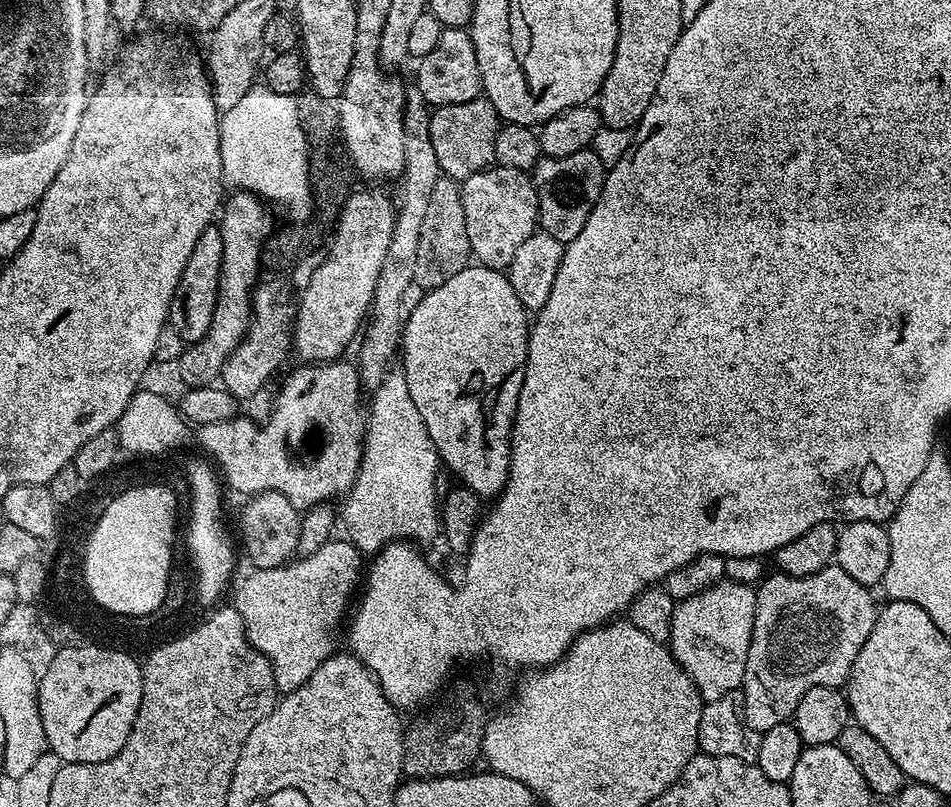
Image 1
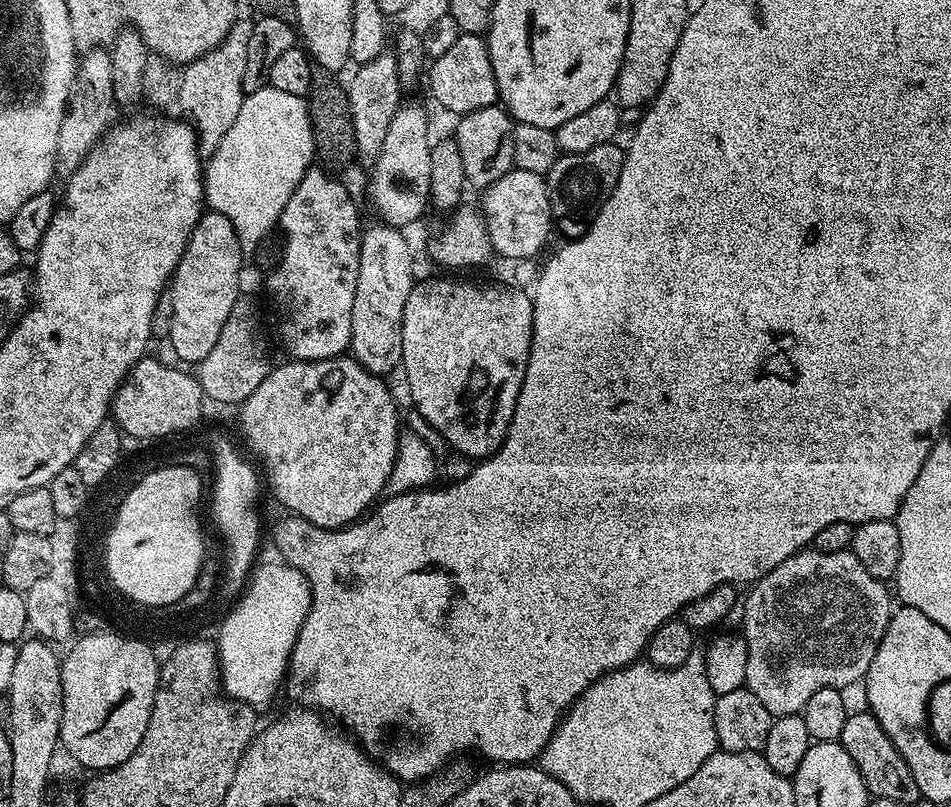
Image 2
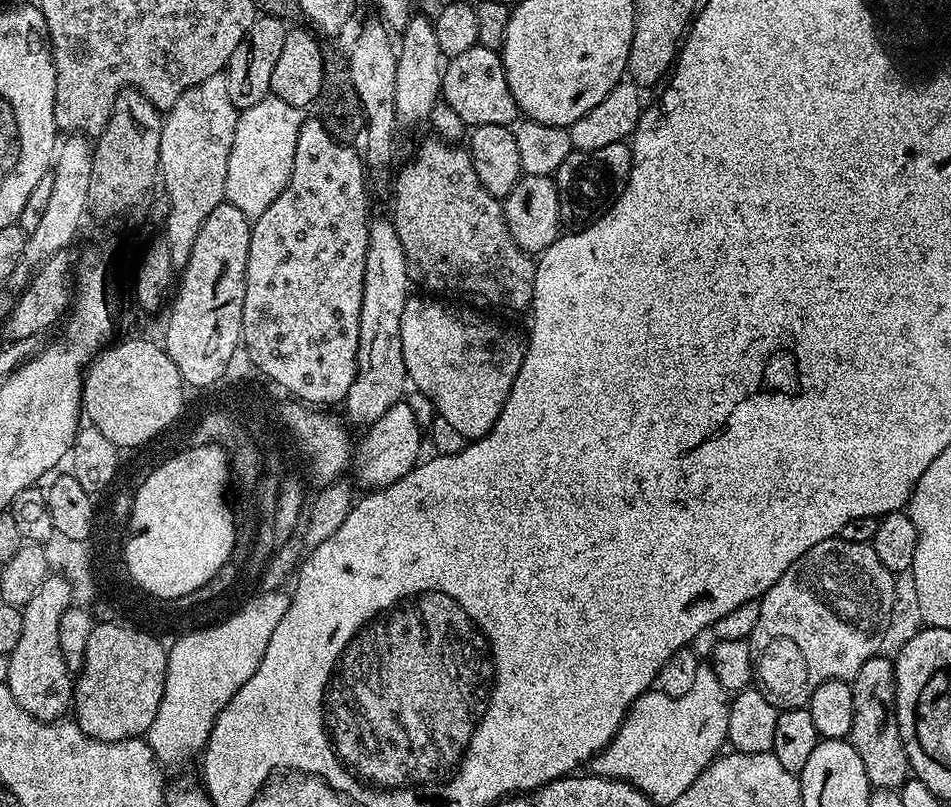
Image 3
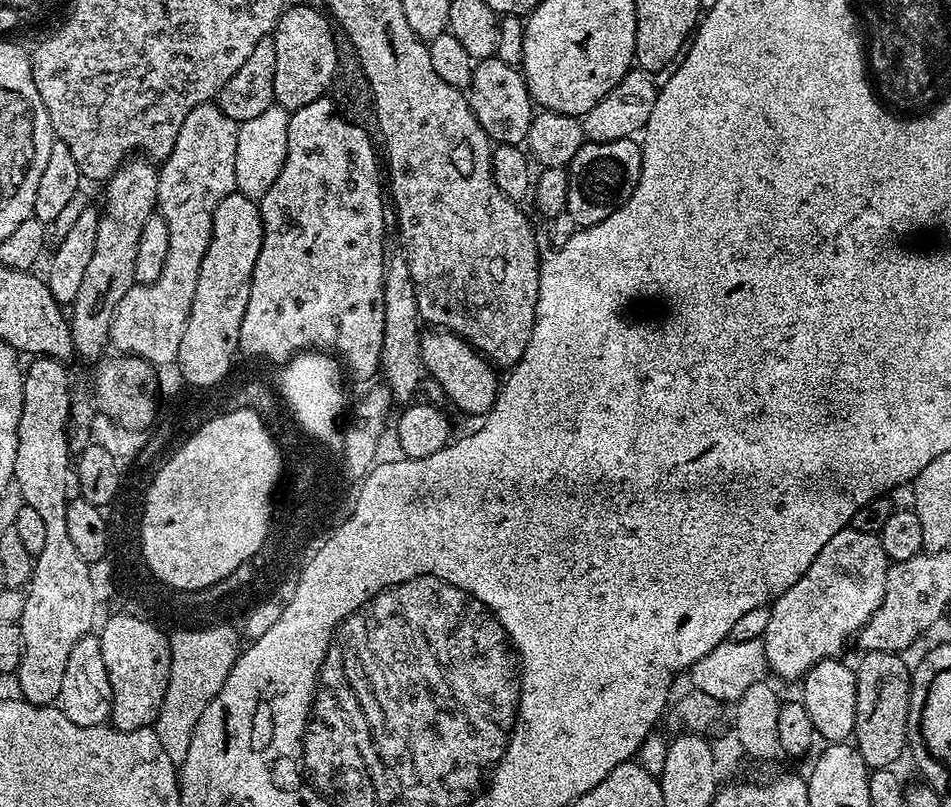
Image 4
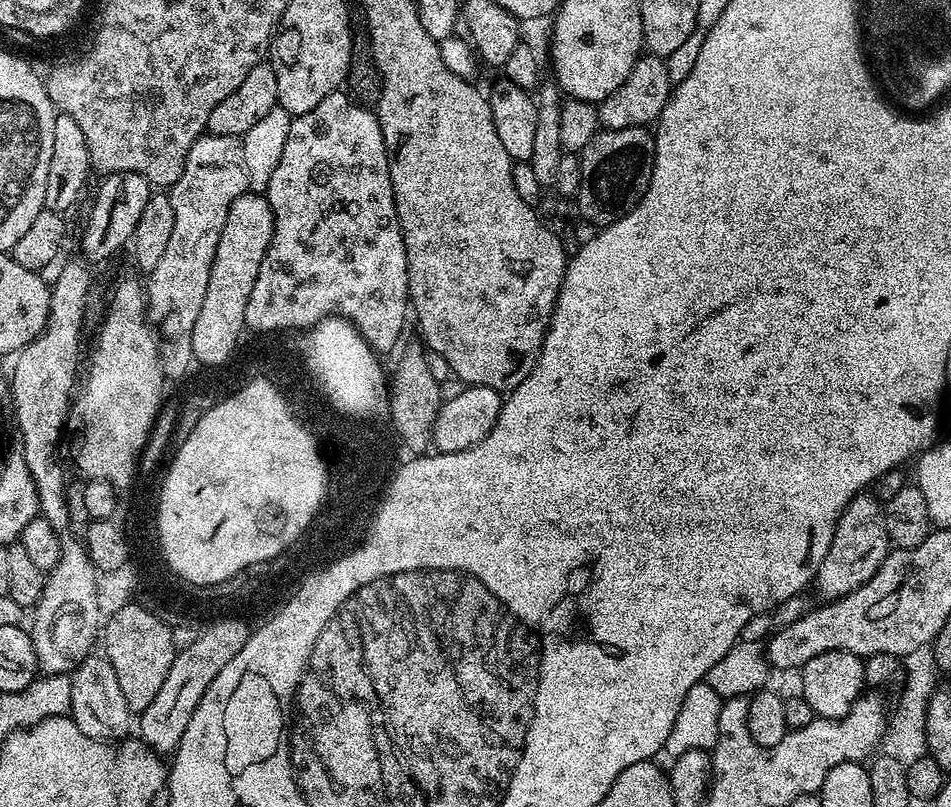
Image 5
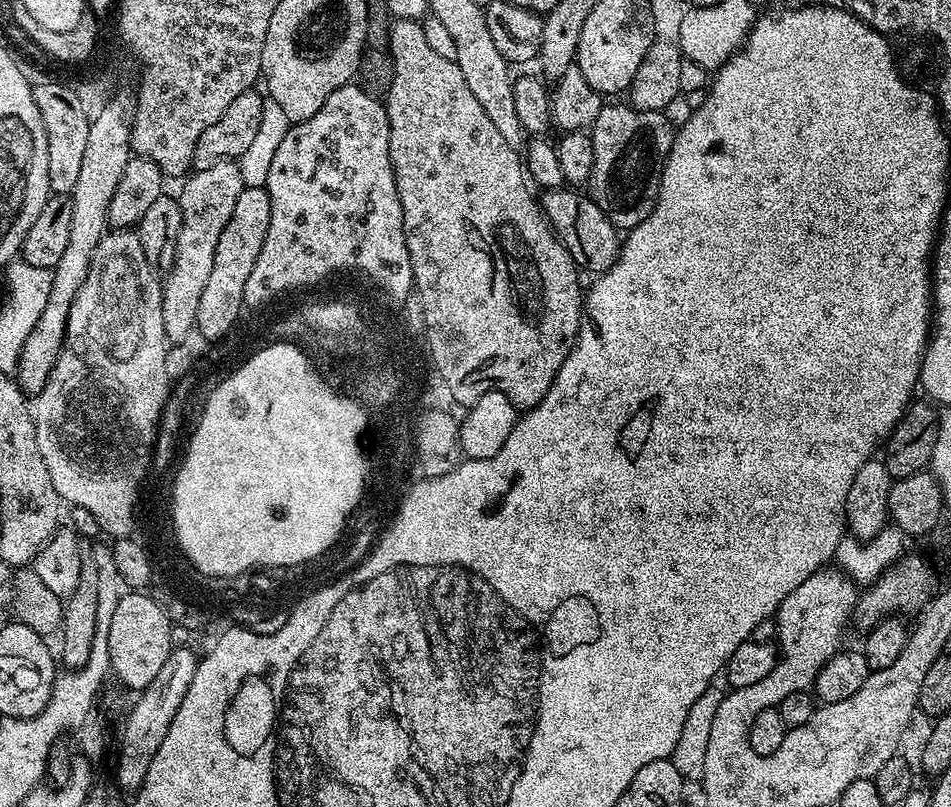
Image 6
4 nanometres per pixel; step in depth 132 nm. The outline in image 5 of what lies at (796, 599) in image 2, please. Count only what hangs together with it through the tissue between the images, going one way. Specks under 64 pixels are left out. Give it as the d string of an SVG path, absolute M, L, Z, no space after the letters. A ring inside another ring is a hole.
M872 494L856 496L844 507L844 512L836 523L836 533L832 535L830 550L822 566L816 571L814 581L816 595L824 602L841 600L844 596L849 596L875 574L889 551L890 541L884 525L881 501Z

